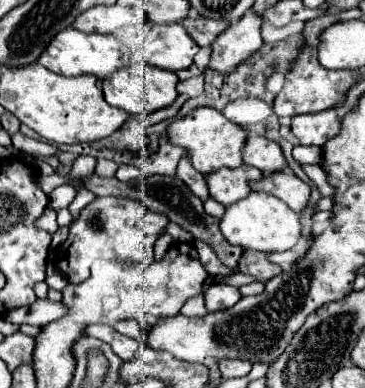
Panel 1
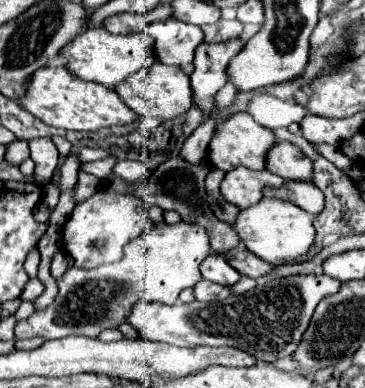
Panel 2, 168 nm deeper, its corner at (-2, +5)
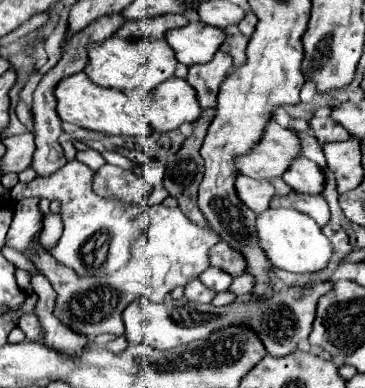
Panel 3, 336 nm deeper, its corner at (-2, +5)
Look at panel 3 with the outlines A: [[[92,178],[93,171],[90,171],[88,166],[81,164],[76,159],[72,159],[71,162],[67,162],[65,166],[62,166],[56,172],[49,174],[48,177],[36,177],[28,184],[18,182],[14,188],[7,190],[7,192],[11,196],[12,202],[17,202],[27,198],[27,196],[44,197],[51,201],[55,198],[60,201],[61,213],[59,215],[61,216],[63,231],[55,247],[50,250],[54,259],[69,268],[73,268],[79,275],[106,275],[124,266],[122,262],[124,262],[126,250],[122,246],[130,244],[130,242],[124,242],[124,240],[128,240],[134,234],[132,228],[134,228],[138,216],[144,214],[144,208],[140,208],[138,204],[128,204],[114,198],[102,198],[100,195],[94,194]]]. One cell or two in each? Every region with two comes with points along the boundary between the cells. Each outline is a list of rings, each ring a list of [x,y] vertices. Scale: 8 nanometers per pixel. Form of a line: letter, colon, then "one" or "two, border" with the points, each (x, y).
A: one

